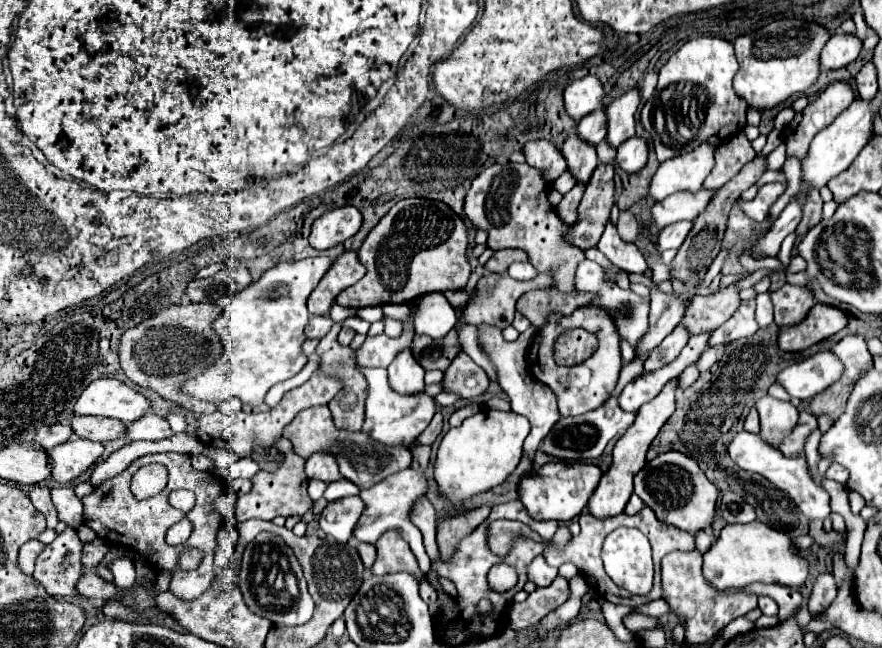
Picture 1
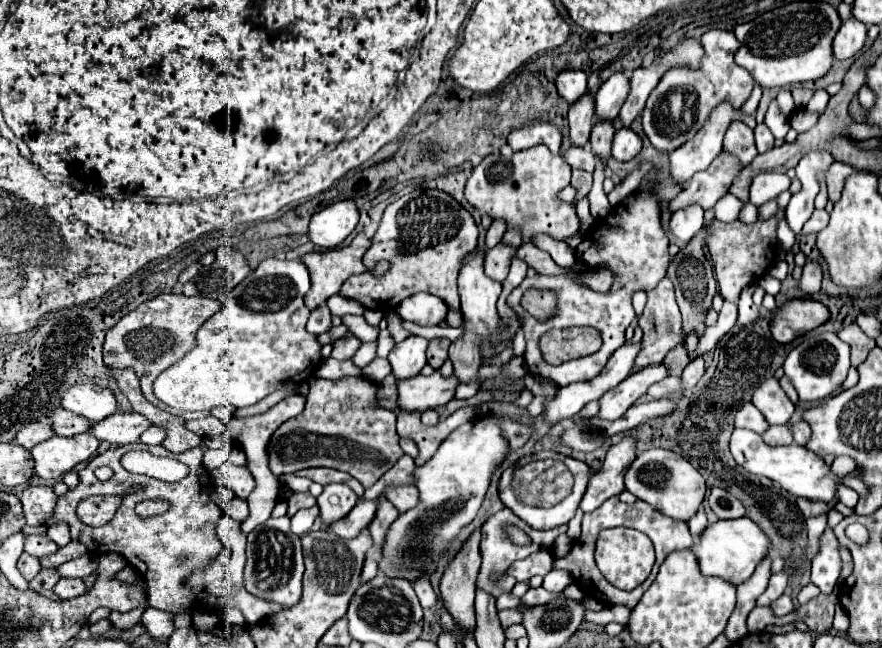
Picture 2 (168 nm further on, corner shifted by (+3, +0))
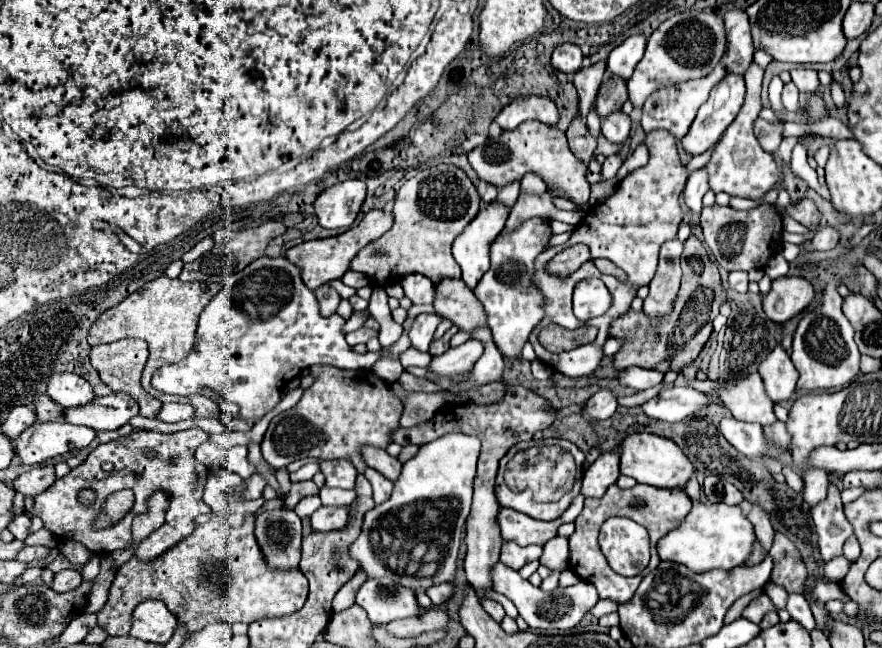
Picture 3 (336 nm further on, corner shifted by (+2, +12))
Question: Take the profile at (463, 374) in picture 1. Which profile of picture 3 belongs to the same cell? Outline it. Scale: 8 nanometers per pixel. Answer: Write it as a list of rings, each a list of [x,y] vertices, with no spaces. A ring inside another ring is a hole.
[[[445,280],[437,284],[433,306],[437,314],[449,318],[461,332],[471,334],[485,326],[485,308],[481,308],[481,302],[477,302],[477,296],[463,280]]]

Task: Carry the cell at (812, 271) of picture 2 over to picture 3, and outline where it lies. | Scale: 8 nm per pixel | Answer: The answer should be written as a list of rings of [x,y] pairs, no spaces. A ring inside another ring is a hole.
[[[821,228],[819,232],[815,232],[815,236],[811,240],[811,248],[827,252],[837,246],[837,240],[839,240],[839,234],[833,228]]]

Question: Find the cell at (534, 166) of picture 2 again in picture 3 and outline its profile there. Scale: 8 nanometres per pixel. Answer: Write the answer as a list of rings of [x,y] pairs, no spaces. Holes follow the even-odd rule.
[[[525,122],[525,126],[519,126],[517,130],[503,132],[497,140],[489,138],[485,144],[477,146],[467,156],[479,180],[487,184],[503,188],[515,180],[521,180],[527,172],[533,172],[539,174],[549,188],[565,194],[577,208],[589,206],[589,184],[585,180],[587,166],[573,156],[567,146],[565,132],[557,130],[555,126],[545,126],[541,122]]]

